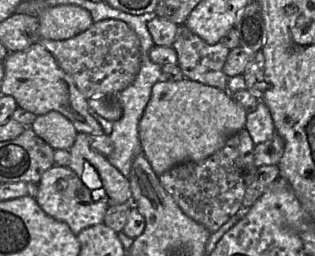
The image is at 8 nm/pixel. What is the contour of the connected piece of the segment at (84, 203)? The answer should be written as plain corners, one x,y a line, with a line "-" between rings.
53,166
46,170
37,183
35,200
46,214
56,220
65,222
74,235
83,229
104,222
108,208
105,189
90,190
76,173
68,166

